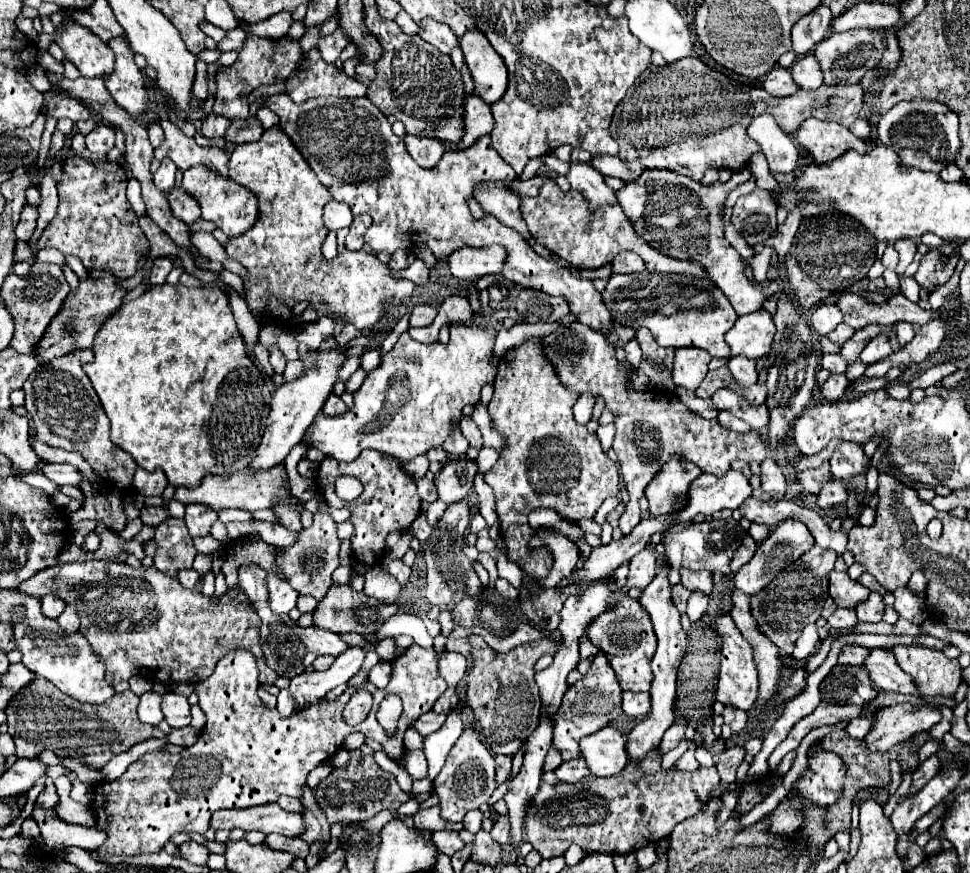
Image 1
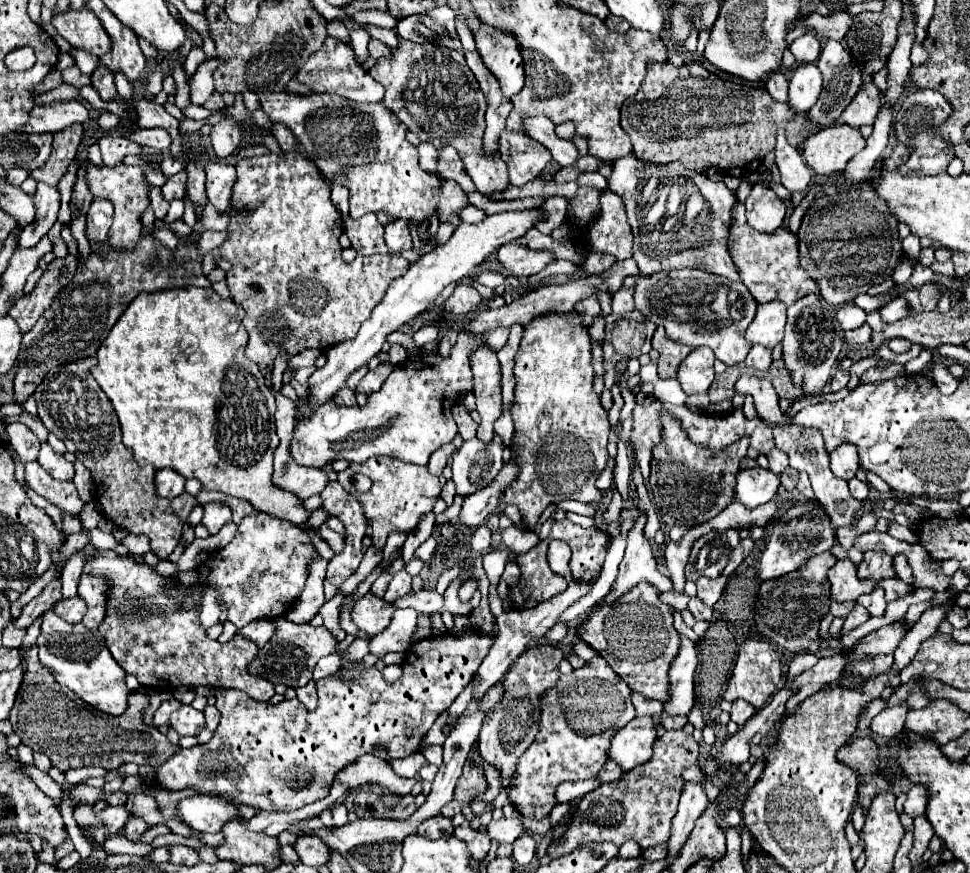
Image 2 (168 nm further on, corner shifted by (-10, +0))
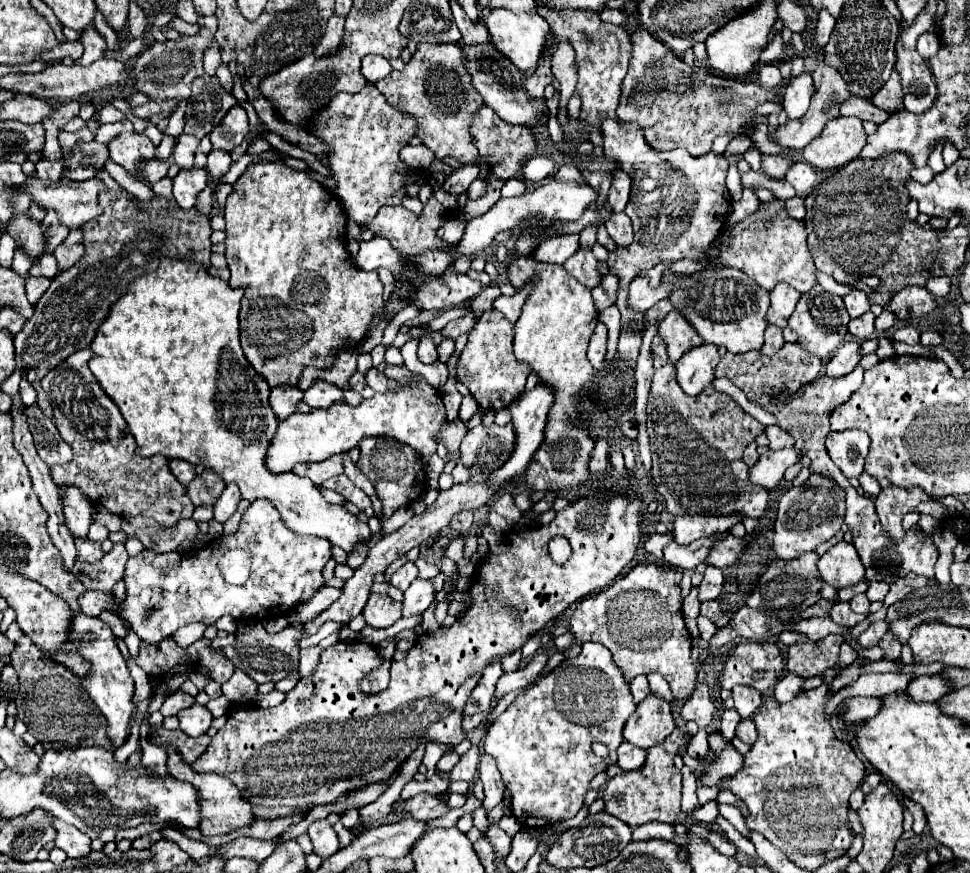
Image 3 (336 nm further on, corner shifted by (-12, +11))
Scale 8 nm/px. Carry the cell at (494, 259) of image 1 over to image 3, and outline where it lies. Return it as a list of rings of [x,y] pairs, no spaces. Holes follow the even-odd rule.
[[[556,235],[550,239],[542,239],[534,257],[542,263],[562,265],[568,257],[572,257],[580,249],[580,235]]]

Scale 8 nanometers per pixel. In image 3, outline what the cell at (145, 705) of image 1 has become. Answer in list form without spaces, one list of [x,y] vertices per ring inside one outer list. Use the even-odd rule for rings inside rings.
[[[176,691],[176,693],[172,693],[172,695],[164,701],[164,705],[160,707],[160,713],[162,713],[164,717],[174,717],[174,715],[178,715],[178,711],[188,709],[188,707],[192,707],[192,705],[194,705],[194,697],[192,697],[192,695],[184,693],[184,691]]]

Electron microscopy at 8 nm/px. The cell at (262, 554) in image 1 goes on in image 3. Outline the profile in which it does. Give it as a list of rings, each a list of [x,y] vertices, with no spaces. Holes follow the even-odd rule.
[[[254,501],[248,511],[244,513],[244,527],[222,541],[214,541],[210,547],[194,549],[192,555],[182,553],[154,553],[150,549],[144,549],[136,557],[128,559],[124,581],[126,585],[126,599],[122,603],[116,603],[114,595],[102,593],[102,591],[86,591],[84,597],[80,597],[82,613],[98,617],[102,611],[110,611],[124,621],[128,621],[130,629],[146,643],[160,643],[176,633],[178,627],[188,623],[204,623],[214,625],[220,617],[230,615],[236,621],[250,621],[250,619],[266,619],[274,615],[284,615],[286,611],[292,611],[296,605],[306,603],[310,597],[318,593],[318,589],[324,585],[322,569],[326,561],[332,557],[330,553],[330,541],[322,537],[312,535],[298,535],[290,531],[284,525],[284,519],[280,517],[278,509],[270,501]]]

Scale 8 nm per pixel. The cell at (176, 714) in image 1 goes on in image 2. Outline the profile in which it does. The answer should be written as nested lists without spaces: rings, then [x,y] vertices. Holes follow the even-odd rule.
[[[182,704],[178,710],[172,712],[170,726],[180,736],[196,736],[204,728],[204,714],[200,710],[194,710],[188,704]]]

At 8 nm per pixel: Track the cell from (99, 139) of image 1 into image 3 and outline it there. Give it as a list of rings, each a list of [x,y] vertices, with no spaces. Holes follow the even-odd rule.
[[[122,133],[120,137],[116,137],[116,141],[112,141],[108,145],[110,149],[110,159],[118,165],[122,165],[132,179],[138,179],[138,163],[152,159],[156,149],[152,145],[152,141],[146,135],[138,135],[138,133]]]

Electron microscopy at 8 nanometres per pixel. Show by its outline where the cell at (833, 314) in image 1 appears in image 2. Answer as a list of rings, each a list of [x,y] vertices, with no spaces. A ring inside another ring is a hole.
[[[844,304],[842,308],[838,308],[834,318],[836,318],[840,330],[854,330],[866,322],[864,310],[858,308],[856,304]]]

